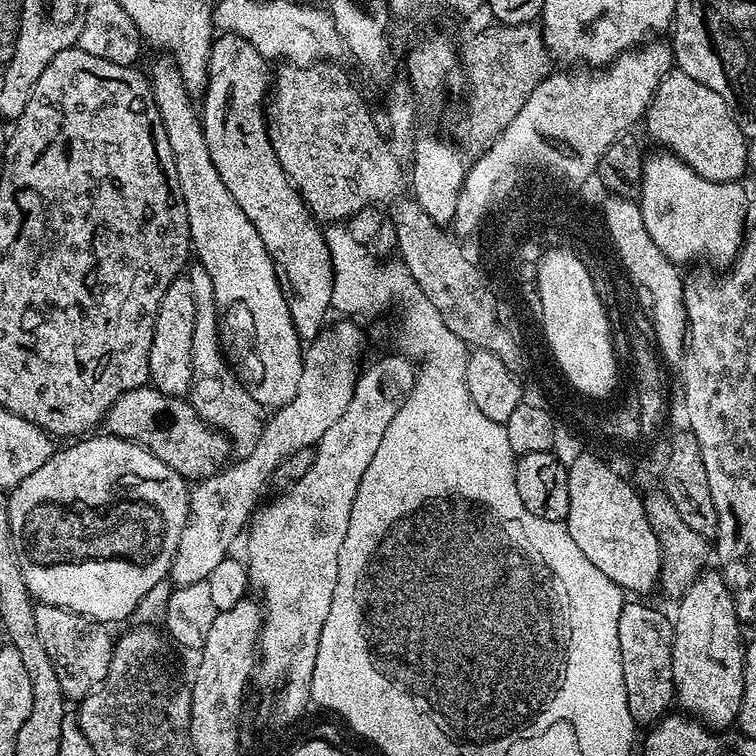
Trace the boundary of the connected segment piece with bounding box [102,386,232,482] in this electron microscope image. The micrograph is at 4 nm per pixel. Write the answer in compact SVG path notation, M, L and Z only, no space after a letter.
M154 386L135 388L119 396L110 406L102 424L111 435L150 450L154 458L166 462L170 470L189 482L210 478L225 467L224 455L232 452L232 441L198 415L191 399L171 396Z

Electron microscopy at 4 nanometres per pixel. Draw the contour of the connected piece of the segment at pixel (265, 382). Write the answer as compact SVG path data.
M162 59L153 62L150 83L158 114L162 114L162 126L166 126L166 138L170 138L170 150L174 150L178 186L182 186L186 202L192 252L206 274L210 274L217 301L224 306L240 304L250 310L260 372L260 381L251 385L252 396L265 410L275 410L286 406L286 402L298 394L305 345L294 326L294 318L288 309L289 297L278 279L278 269L272 256L258 230L254 230L254 222L242 214L242 206L238 206L230 190L226 190L226 182L222 182L210 158L201 113L197 105L196 108L192 105L193 97L183 84L182 74L171 59Z

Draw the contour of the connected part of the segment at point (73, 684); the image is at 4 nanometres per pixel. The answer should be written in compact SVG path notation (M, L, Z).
M42 603L36 604L34 622L38 622L38 638L42 638L42 646L46 646L50 662L54 662L54 671L58 674L58 683L65 697L73 702L83 700L100 685L102 678L106 678L106 670L110 666L114 640L108 637L104 629L107 627L89 616L80 616L65 608Z

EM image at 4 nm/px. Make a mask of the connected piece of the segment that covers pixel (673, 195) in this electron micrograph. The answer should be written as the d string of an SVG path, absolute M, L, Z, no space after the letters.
M659 151L644 161L642 190L638 197L642 222L646 222L650 238L654 238L654 246L677 266L685 266L703 256L712 264L731 265L746 235L744 219L748 216L748 196L743 183L707 180L671 152Z

